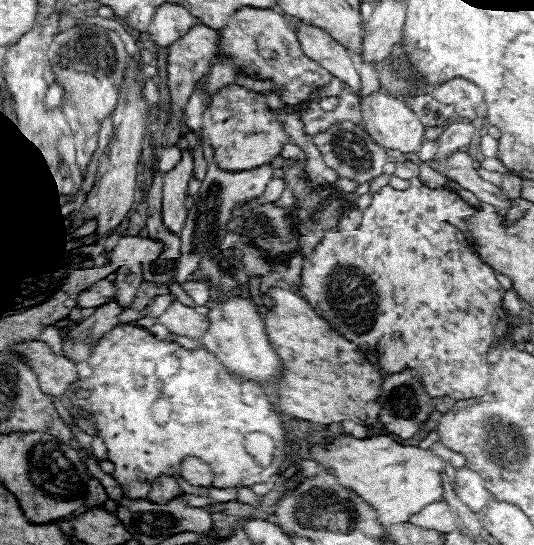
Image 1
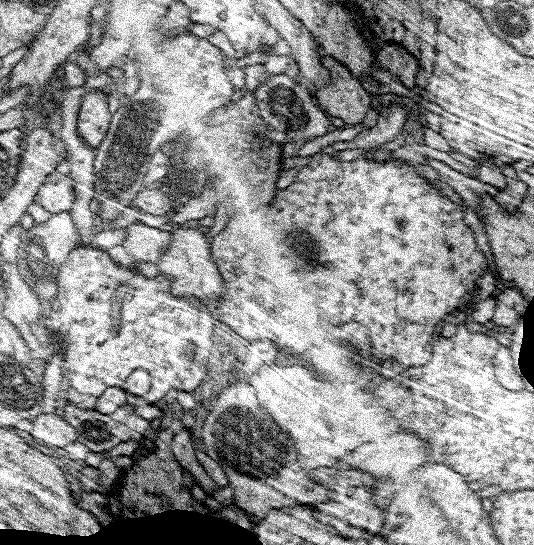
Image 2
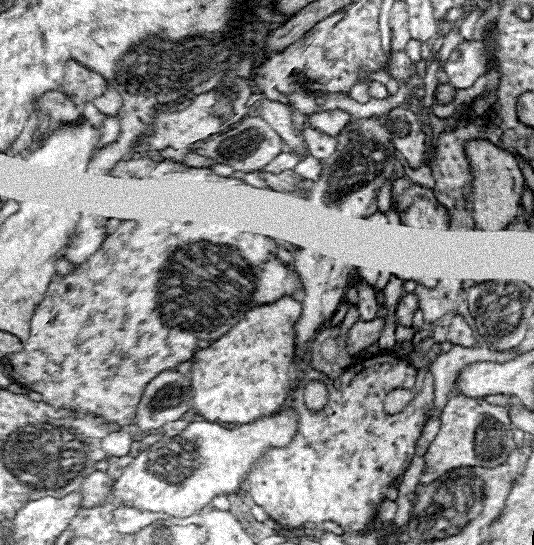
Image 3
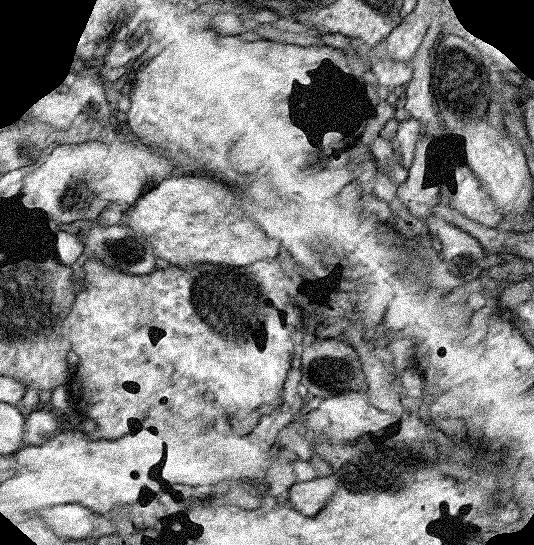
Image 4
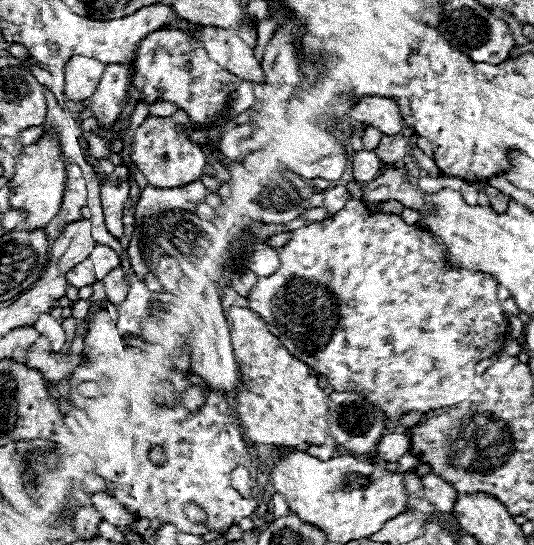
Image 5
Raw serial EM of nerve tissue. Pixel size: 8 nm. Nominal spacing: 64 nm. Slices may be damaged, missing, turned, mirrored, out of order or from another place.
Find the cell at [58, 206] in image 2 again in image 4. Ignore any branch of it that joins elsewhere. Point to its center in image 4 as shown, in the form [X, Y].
[408, 133]

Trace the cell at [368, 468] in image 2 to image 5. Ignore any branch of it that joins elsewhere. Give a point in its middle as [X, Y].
[403, 529]

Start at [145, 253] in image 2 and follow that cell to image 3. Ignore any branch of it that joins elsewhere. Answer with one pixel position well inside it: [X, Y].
[362, 335]

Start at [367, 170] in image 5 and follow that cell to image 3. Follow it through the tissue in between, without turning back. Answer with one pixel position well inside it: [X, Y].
[110, 130]

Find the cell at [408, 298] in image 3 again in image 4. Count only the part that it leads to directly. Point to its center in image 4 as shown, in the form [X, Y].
[382, 150]

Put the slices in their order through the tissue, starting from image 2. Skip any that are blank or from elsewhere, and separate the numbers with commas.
2, 1, 5, 4, 3

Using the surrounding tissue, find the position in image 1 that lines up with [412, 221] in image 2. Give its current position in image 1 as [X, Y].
[430, 254]

